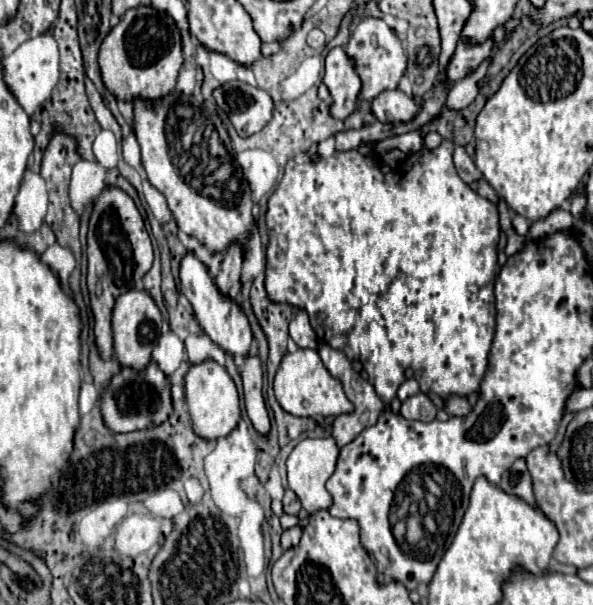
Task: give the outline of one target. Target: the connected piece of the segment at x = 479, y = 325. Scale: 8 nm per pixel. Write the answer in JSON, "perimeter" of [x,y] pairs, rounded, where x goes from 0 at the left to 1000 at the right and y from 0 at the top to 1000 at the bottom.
{"perimeter":[[[745,231],[745,238],[735,248],[712,245],[705,251],[705,268],[695,271],[695,298],[685,291],[671,291],[668,284],[648,288],[641,281],[641,271],[627,258],[610,258],[604,248],[587,251],[567,251],[560,261],[540,261],[540,264],[486,264],[479,294],[462,314],[462,321],[452,327],[452,347],[449,347],[449,374],[455,387],[455,400],[449,410],[449,483],[455,496],[465,496],[465,502],[492,502],[496,509],[516,512],[523,522],[523,536],[530,549],[536,552],[540,565],[550,565],[553,572],[577,579],[590,595],[604,595],[617,618],[624,635],[634,641],[634,651],[648,661],[648,671],[654,671],[675,641],[675,635],[685,628],[681,612],[691,605],[705,625],[712,648],[732,648],[742,658],[759,655],[789,655],[809,641],[809,628],[816,628],[816,615],[823,615],[823,588],[830,579],[830,555],[836,545],[836,499],[833,499],[833,463],[843,453],[843,440],[836,433],[836,403],[843,393],[843,370],[840,370],[840,344],[823,327],[813,327],[796,307],[789,307],[769,284],[762,268],[766,235]]]}

